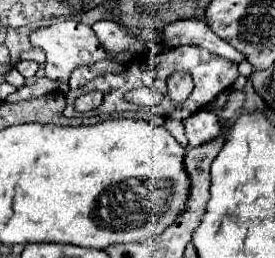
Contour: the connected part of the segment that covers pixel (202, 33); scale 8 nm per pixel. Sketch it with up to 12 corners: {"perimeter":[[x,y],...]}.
{"perimeter":[[174,22],[166,44],[202,46],[230,62],[244,56],[218,38],[206,22]]}

